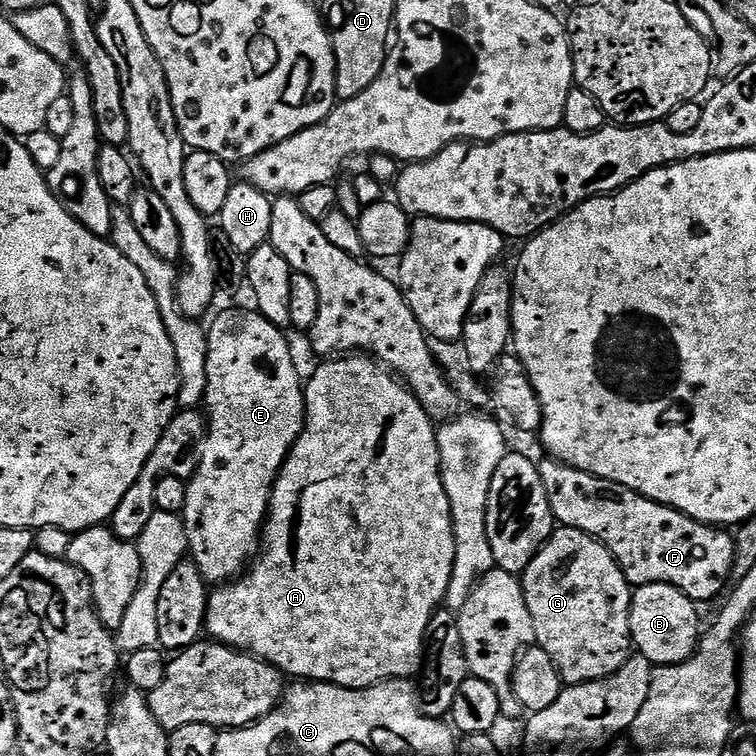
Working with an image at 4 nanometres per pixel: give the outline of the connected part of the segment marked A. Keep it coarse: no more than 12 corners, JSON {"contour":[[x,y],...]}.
{"contour":[[320,362],[206,632],[300,682],[421,671],[456,543],[438,428]]}

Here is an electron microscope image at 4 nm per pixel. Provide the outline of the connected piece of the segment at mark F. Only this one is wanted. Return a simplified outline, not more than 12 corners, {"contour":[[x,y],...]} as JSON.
{"contour":[[560,460],[555,523],[602,542],[633,589],[729,587],[731,531]]}

